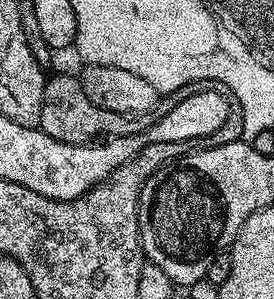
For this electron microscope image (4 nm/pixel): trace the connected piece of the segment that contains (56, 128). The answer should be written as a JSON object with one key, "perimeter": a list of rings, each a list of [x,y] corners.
{"perimeter":[[[61,73],[58,77],[50,76],[45,82],[38,128],[42,129],[45,134],[51,135],[53,139],[59,139],[60,142],[65,143],[75,143],[76,145],[90,144],[102,137],[139,134],[147,127],[154,126],[159,119],[167,115],[176,104],[181,103],[188,96],[199,94],[203,89],[214,88],[214,85],[215,83],[209,79],[192,80],[191,83],[176,88],[174,92],[160,96],[152,112],[127,114],[96,107],[91,99],[83,97],[80,76],[68,77],[67,74]]]}

